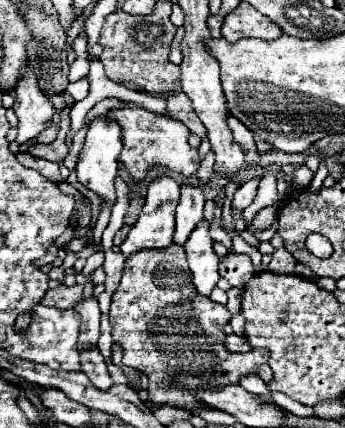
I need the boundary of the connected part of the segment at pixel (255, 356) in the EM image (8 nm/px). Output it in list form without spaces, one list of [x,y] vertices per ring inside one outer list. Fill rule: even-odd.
[[[175,243],[167,249],[143,249],[129,255],[129,259],[125,259],[123,279],[109,309],[113,343],[123,349],[121,363],[147,375],[149,399],[157,405],[201,405],[183,389],[163,387],[161,383],[167,379],[171,379],[171,383],[203,387],[237,385],[243,375],[255,373],[257,365],[267,361],[267,351],[263,349],[251,349],[245,355],[231,355],[223,347],[223,327],[229,323],[231,313],[225,305],[195,295],[191,271],[185,263],[185,251]]]

